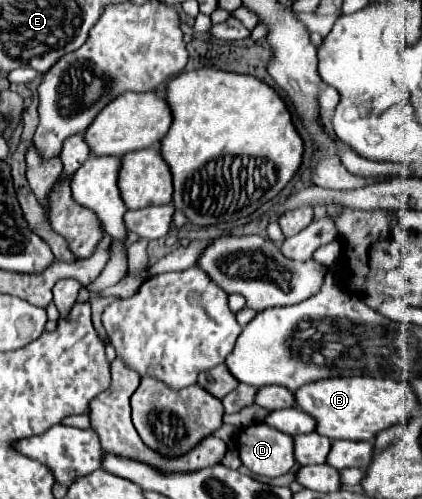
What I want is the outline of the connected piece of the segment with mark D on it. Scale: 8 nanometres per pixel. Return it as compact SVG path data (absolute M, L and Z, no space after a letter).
M267 423L245 427L239 435L239 459L255 475L281 477L295 465L293 437L287 435L287 433L281 433L277 429L271 429Z

